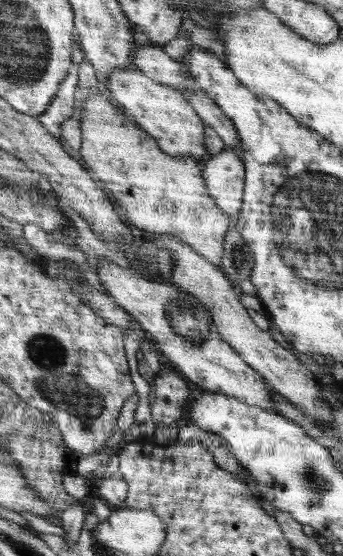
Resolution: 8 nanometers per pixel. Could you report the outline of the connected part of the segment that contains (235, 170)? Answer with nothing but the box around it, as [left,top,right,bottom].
[199,148,245,229]

